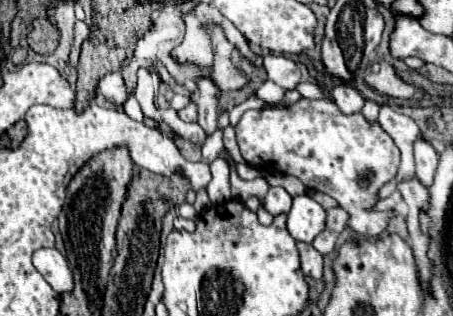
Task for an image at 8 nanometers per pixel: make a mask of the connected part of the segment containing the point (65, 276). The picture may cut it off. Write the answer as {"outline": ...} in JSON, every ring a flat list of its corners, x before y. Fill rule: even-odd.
{"outline":[[57,249,35,251,33,265,57,293,69,293,73,289,73,273]]}

